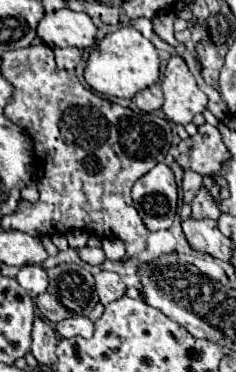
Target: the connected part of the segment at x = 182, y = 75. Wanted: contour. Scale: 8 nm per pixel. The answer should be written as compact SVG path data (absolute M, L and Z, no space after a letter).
M172 55L164 71L164 81L160 83L164 93L164 115L174 123L190 123L196 113L206 109L208 97L196 85L188 65L180 55Z

